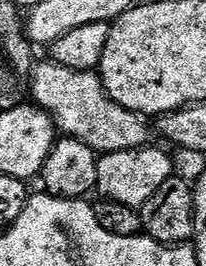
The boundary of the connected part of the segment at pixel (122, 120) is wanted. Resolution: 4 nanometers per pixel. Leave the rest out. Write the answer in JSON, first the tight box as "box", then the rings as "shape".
{"box":[29,62,153,154],"shape":[[[54,62],[46,63],[36,63],[32,67],[29,96],[38,107],[44,108],[55,119],[55,127],[64,137],[85,142],[85,146],[92,148],[96,154],[148,147],[150,140],[147,139],[150,138],[151,132],[153,136],[152,125],[150,128],[147,125],[150,123],[138,112],[130,112],[125,110],[125,106],[113,102],[113,98],[109,98],[109,94],[103,89],[103,82],[99,78],[98,71],[69,70],[69,66],[61,66]]]}

